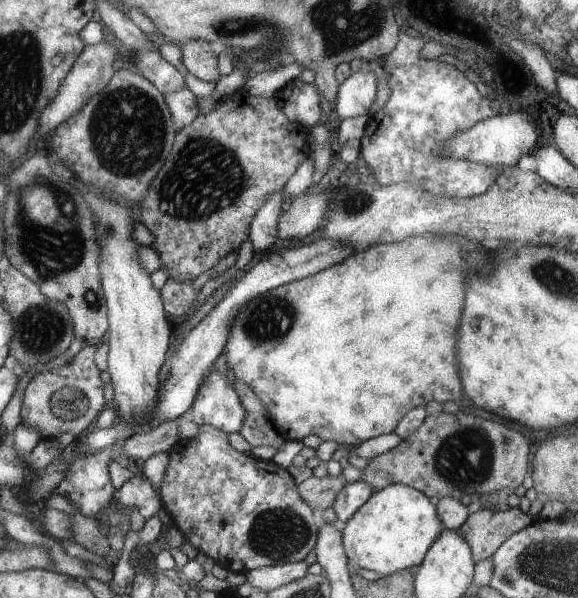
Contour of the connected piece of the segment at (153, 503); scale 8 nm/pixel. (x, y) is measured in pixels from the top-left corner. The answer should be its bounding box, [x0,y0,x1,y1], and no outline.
[118,475,163,518]

